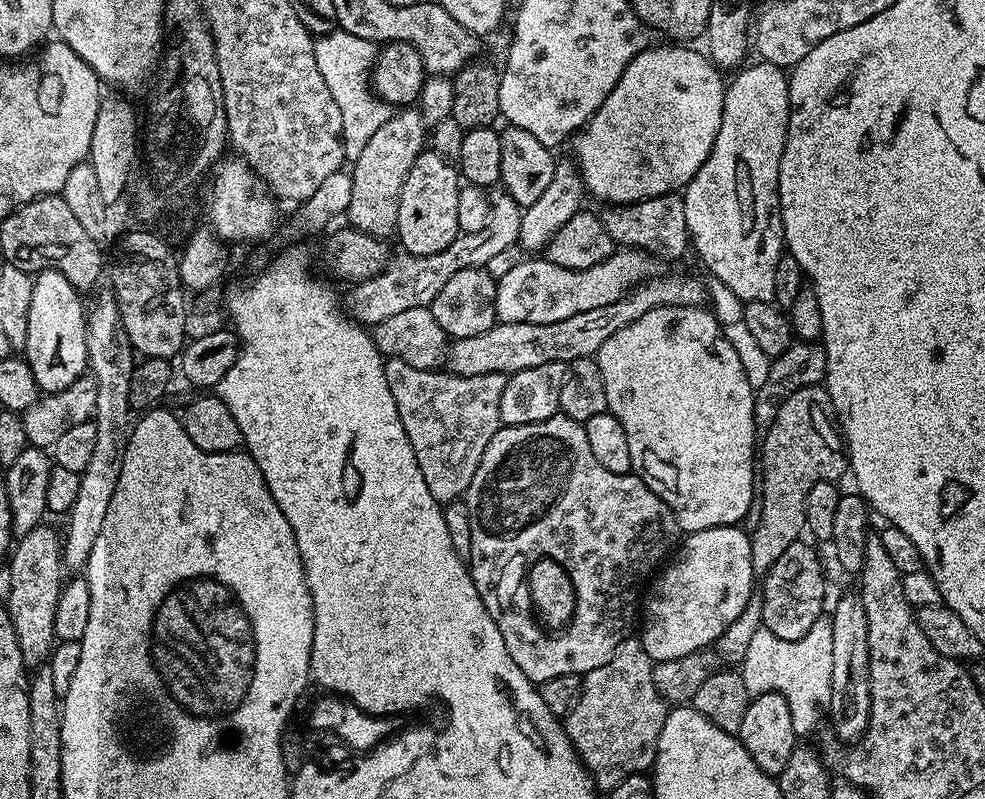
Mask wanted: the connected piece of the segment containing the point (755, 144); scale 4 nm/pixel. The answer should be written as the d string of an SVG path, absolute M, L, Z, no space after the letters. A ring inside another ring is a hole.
M755 62L744 74L740 74L727 81L724 90L724 109L722 110L722 126L718 126L718 138L714 138L714 146L710 150L710 154L706 158L706 162L702 162L702 166L698 170L698 174L694 174L694 178L683 189L682 195L684 205L686 206L686 226L690 237L691 247L696 248L696 252L700 255L702 263L708 267L708 272L720 284L728 284L728 288L734 295L740 299L740 302L766 302L773 303L770 294L774 294L774 270L778 270L778 258L785 255L786 245L784 243L784 227L780 221L780 187L778 186L778 174L780 173L780 159L782 158L782 150L786 142L786 134L788 133L788 107L790 106L790 98L788 97L788 78L789 73L785 69L779 68L776 64L765 64L763 62Z

